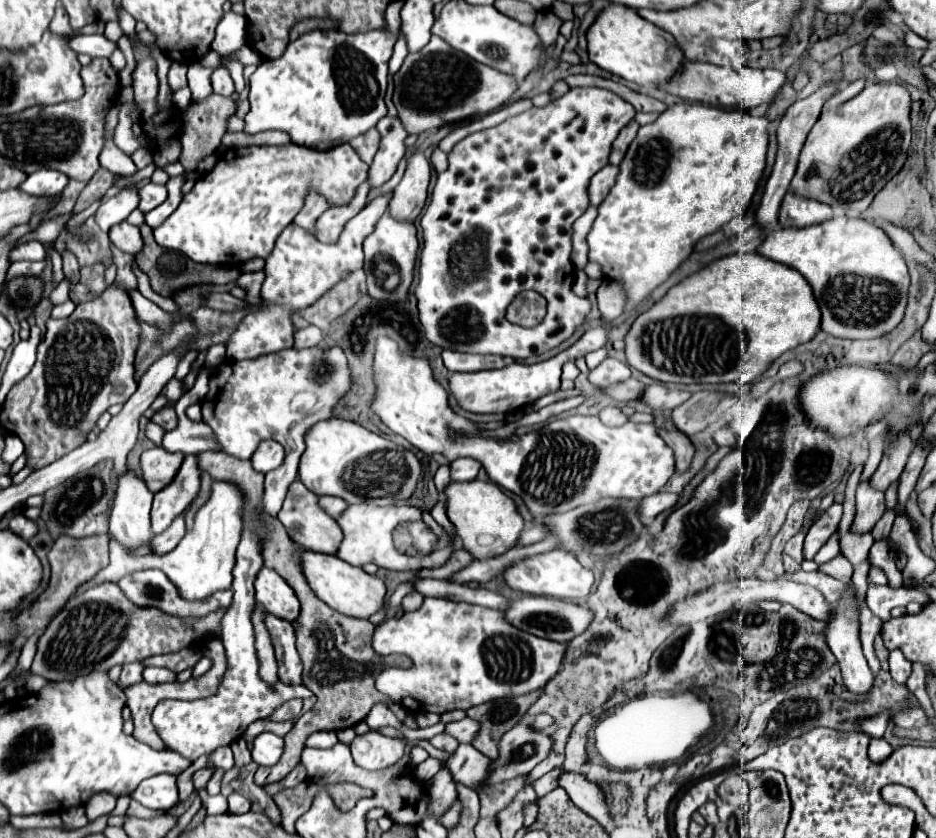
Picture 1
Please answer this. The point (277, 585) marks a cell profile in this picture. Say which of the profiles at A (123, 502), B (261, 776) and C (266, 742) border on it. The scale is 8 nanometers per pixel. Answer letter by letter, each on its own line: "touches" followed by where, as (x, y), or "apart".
A: apart
B: touches (289, 585)
C: apart

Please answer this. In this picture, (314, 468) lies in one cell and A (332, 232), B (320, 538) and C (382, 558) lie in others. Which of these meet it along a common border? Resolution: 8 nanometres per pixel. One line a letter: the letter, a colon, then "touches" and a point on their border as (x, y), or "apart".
A: apart
B: touches (306, 487)
C: touches (374, 505)

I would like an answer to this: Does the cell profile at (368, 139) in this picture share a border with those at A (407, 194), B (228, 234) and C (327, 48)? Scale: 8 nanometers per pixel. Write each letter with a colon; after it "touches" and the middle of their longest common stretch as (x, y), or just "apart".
A: apart
B: touches (357, 154)
C: touches (362, 133)

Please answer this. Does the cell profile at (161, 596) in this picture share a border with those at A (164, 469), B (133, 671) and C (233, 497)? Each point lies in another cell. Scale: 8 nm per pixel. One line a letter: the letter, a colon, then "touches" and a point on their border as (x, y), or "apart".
A: apart
B: apart
C: touches (174, 585)

